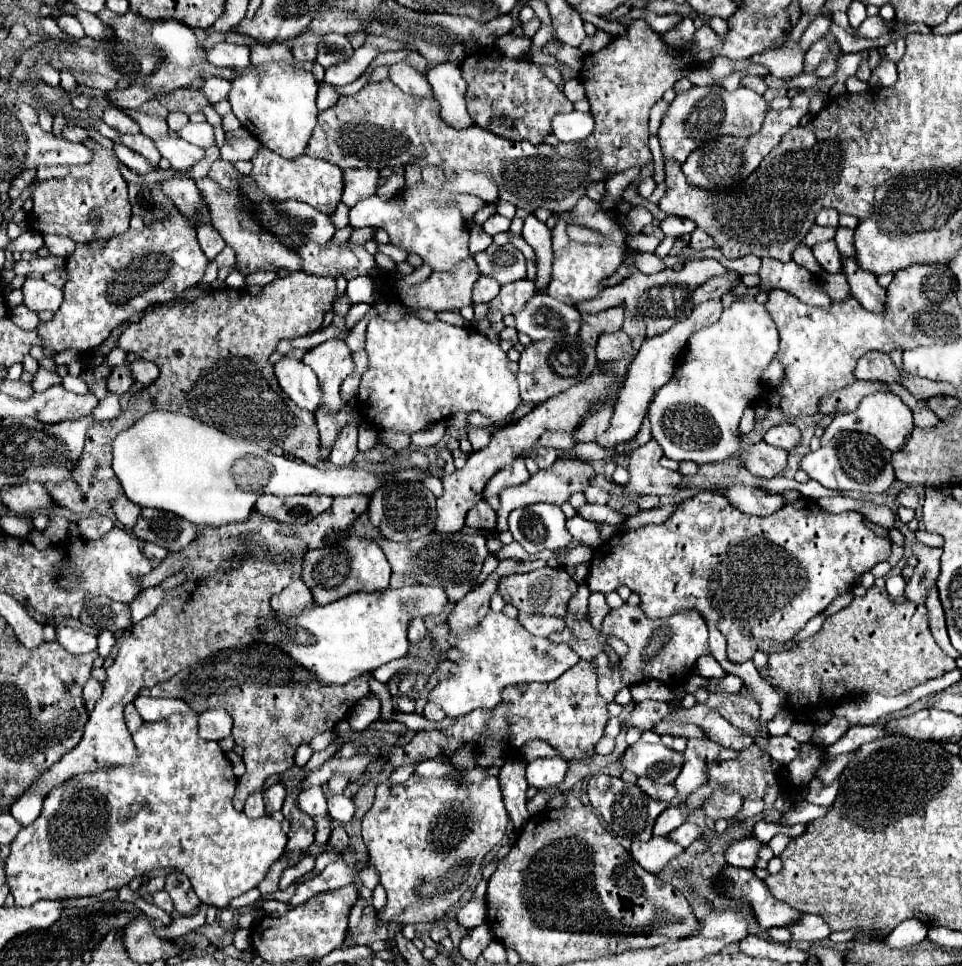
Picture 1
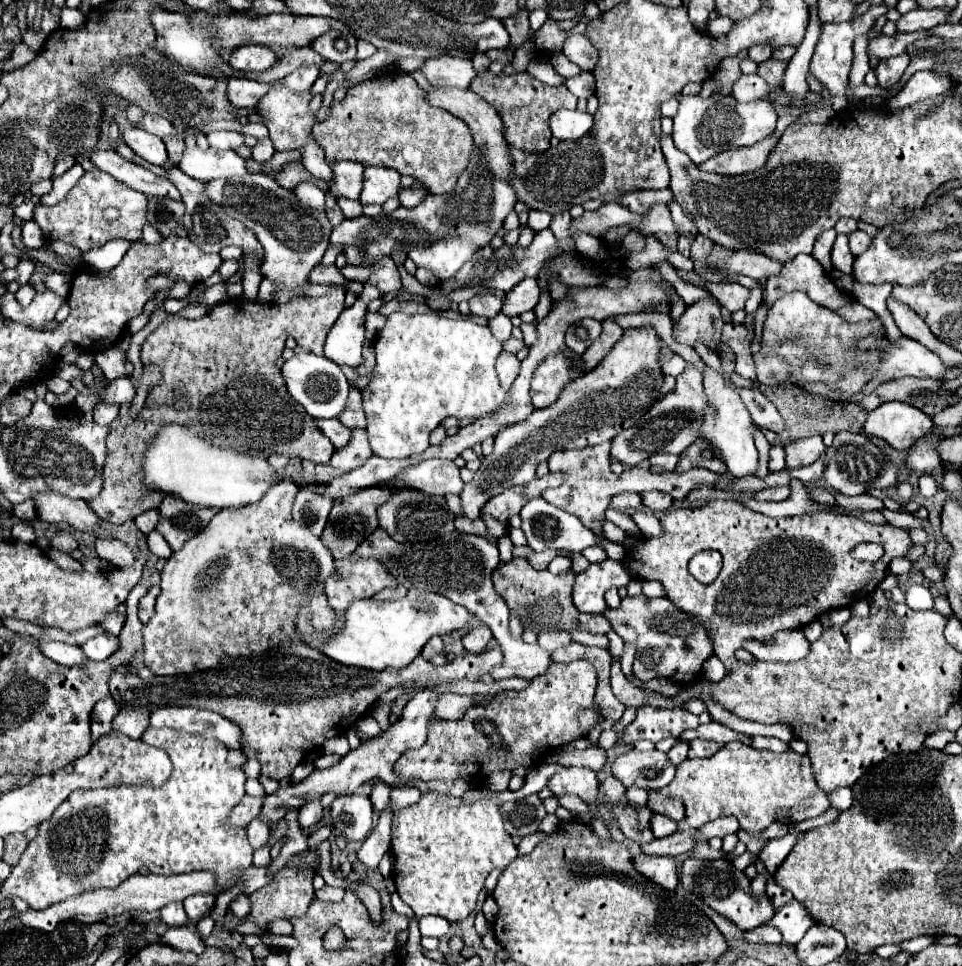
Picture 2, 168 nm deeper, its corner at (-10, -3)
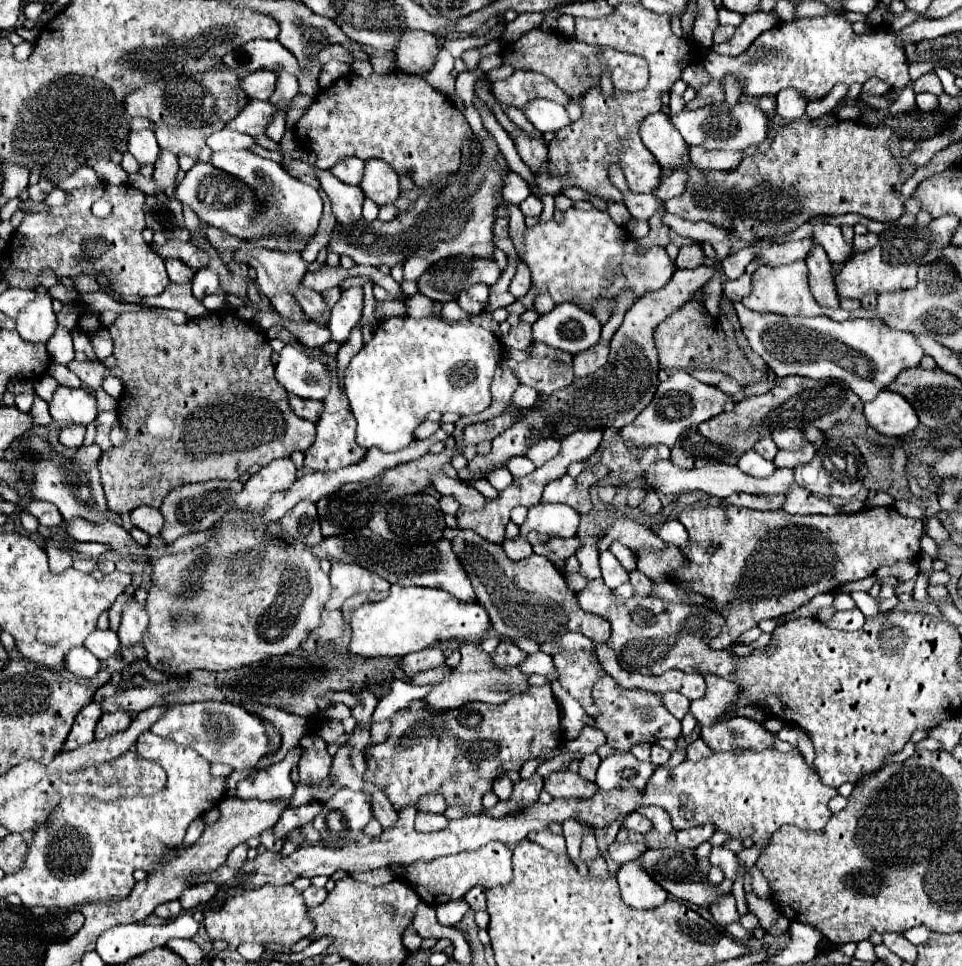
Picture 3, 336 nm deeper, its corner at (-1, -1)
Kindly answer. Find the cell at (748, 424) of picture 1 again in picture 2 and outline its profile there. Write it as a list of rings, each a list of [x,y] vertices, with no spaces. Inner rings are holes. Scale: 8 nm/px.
[[[736,387],[736,389],[758,427],[766,427],[774,433],[784,431],[784,419],[780,417],[776,407],[758,389],[742,389],[742,387]]]

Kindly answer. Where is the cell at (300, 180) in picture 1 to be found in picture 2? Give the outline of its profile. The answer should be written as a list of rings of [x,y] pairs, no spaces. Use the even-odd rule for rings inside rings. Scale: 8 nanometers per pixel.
[[[338,161],[332,165],[334,169],[334,183],[330,185],[330,193],[334,197],[346,197],[346,199],[358,199],[362,191],[362,173],[364,165],[356,161]]]

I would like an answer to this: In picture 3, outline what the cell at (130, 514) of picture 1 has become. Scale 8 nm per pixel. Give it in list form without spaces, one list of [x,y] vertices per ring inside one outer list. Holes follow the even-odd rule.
[[[137,507],[131,513],[131,523],[139,529],[143,529],[147,535],[155,537],[163,527],[163,515],[155,507]]]

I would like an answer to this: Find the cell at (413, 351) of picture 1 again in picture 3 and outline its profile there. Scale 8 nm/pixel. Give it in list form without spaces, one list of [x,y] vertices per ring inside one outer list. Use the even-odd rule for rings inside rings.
[[[391,317],[381,321],[373,339],[363,345],[345,371],[345,393],[357,419],[357,443],[365,449],[377,447],[385,453],[395,453],[415,439],[415,429],[431,411],[457,413],[461,417],[485,411],[491,405],[489,385],[501,355],[501,341],[481,325],[447,323],[439,317]]]

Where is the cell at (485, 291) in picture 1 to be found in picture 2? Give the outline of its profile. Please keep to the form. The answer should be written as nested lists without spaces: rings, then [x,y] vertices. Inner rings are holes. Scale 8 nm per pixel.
[[[480,293],[480,295],[474,295],[470,301],[470,313],[472,315],[478,315],[478,317],[486,317],[486,319],[492,319],[494,315],[500,313],[502,309],[502,301],[500,297],[496,297],[494,293]]]

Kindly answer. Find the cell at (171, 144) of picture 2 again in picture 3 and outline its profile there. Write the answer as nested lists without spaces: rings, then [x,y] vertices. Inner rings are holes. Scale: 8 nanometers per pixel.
[[[161,151],[157,163],[155,163],[155,181],[157,185],[165,191],[167,187],[175,187],[175,175],[179,171],[179,163],[177,163],[177,155],[173,155],[171,151]]]

